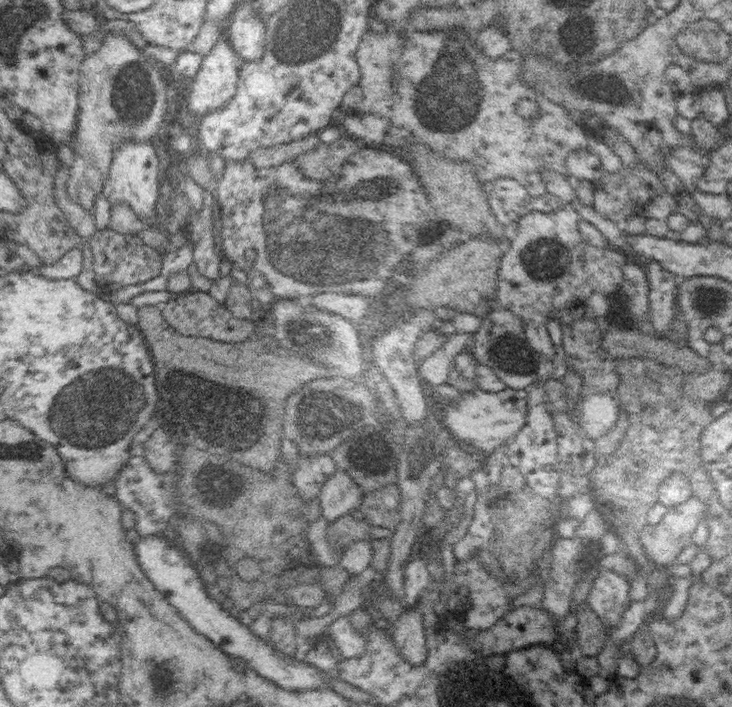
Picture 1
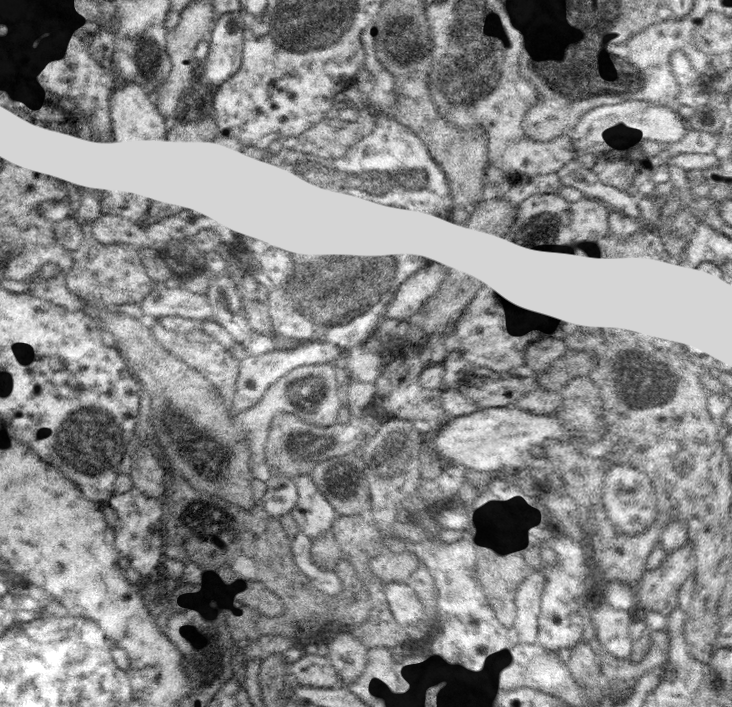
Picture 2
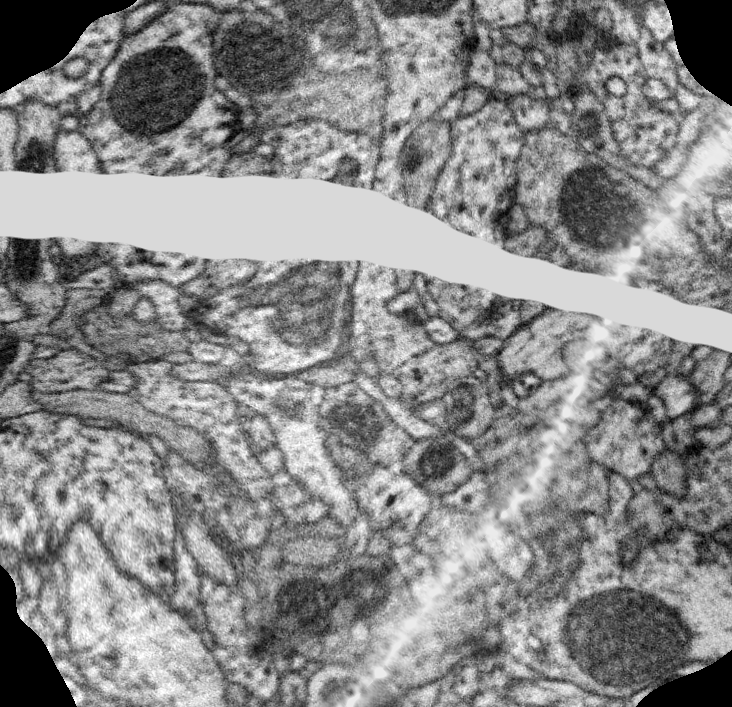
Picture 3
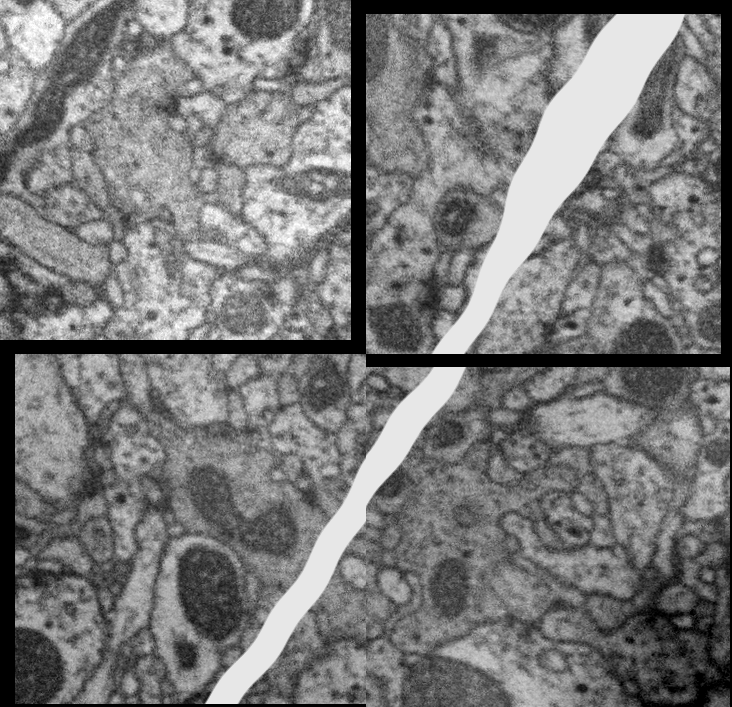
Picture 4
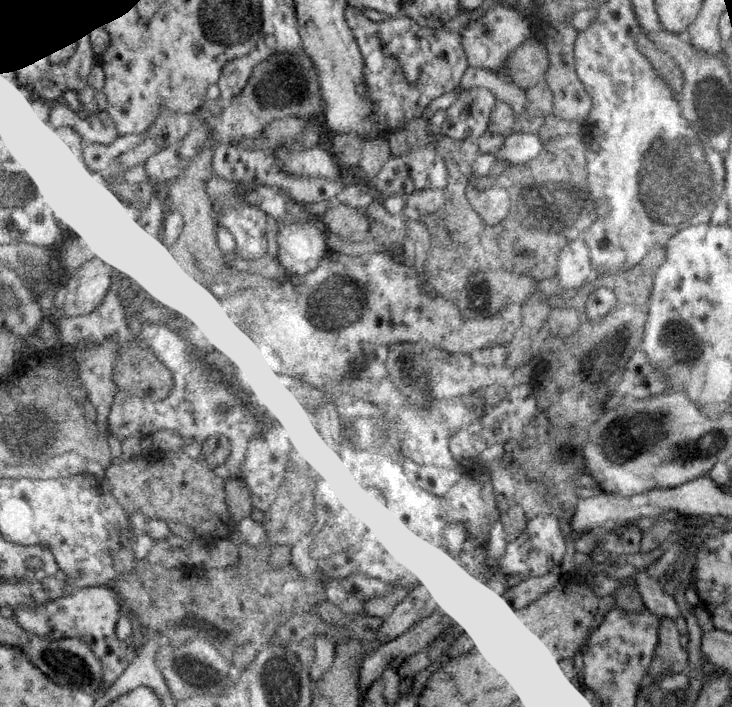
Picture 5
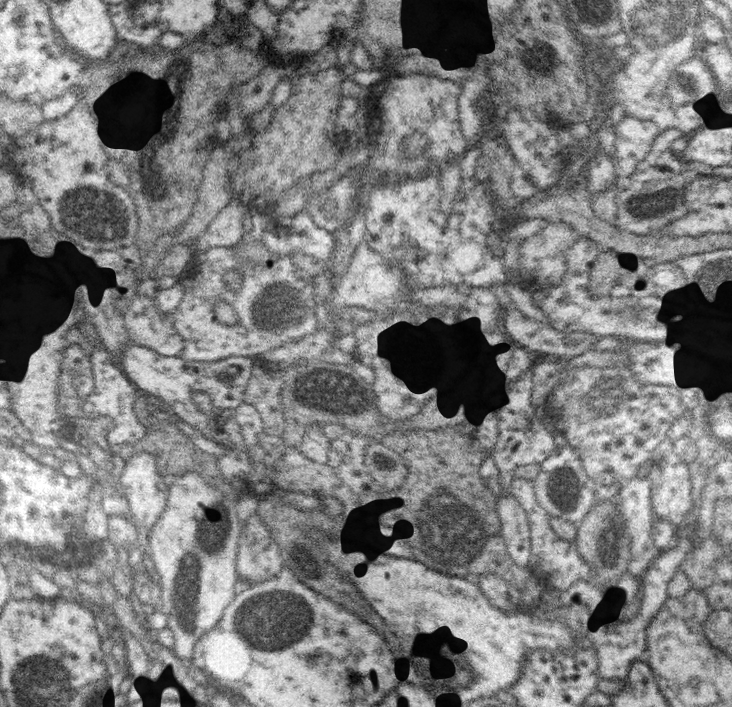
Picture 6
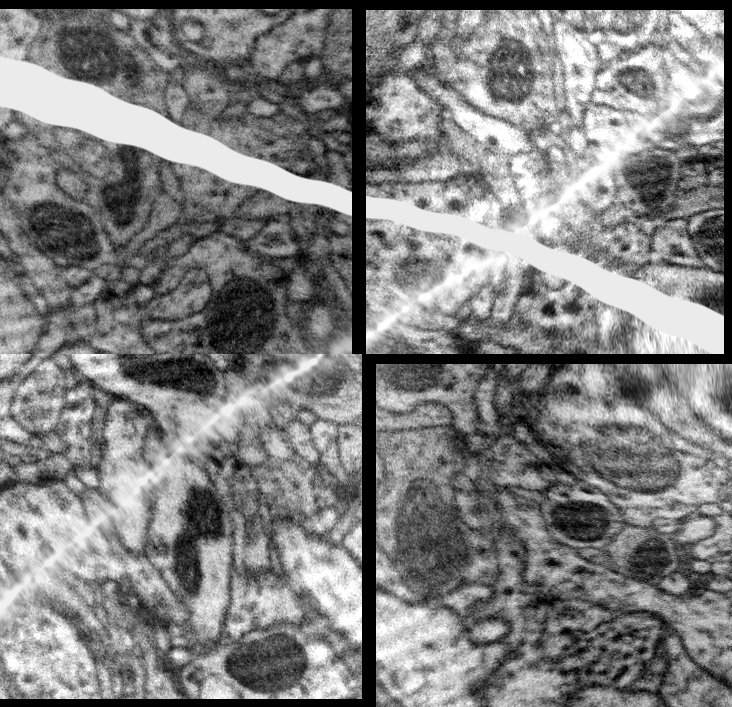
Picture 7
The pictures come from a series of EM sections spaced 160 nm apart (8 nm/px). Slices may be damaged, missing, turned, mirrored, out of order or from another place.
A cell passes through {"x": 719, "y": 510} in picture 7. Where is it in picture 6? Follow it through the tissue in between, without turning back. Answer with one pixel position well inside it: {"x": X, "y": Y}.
{"x": 671, "y": 481}

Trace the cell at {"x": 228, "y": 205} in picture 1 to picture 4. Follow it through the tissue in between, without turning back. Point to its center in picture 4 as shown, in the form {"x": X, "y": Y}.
{"x": 333, "y": 172}

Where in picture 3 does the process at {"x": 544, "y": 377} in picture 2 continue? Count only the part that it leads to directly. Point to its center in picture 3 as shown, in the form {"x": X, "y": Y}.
{"x": 521, "y": 246}

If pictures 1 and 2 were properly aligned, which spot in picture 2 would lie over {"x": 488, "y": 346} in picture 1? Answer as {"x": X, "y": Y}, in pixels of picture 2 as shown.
{"x": 447, "y": 374}

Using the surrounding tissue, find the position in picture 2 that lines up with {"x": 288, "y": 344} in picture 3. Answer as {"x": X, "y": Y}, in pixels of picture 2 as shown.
{"x": 310, "y": 305}

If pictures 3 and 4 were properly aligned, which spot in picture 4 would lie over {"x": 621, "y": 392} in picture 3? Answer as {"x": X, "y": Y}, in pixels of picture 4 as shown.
{"x": 600, "y": 532}

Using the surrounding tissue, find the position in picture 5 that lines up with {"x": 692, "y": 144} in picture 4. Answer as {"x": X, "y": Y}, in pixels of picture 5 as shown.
{"x": 64, "y": 104}

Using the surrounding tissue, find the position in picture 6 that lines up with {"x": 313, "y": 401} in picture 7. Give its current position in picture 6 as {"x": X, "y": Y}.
{"x": 329, "y": 418}

